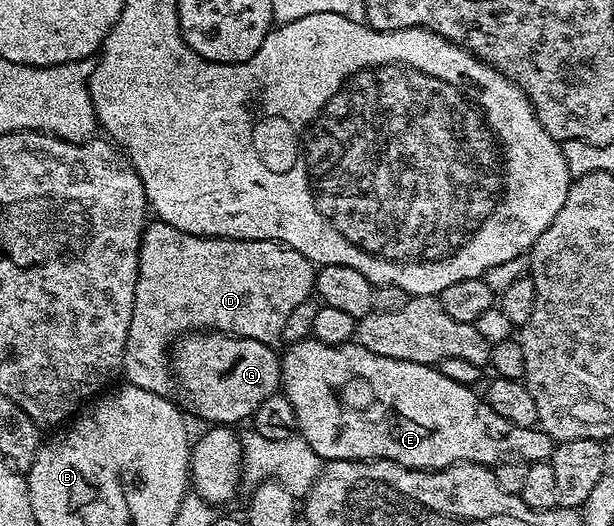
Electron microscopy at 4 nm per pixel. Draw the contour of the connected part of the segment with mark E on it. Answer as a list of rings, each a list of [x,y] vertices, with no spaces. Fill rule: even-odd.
[[[311,335],[304,341],[289,344],[283,350],[280,359],[280,383],[284,396],[290,399],[296,412],[296,427],[299,436],[304,437],[306,443],[310,443],[310,447],[314,447],[314,451],[324,463],[330,461],[393,461],[407,469],[445,469],[451,465],[458,465],[462,461],[468,461],[472,465],[495,467],[515,457],[525,463],[548,461],[554,448],[552,437],[546,435],[543,429],[518,427],[514,423],[502,419],[502,415],[498,415],[498,411],[491,409],[483,396],[476,397],[477,390],[475,388],[448,379],[446,375],[440,373],[437,366],[388,359],[386,355],[374,355],[374,351],[366,351],[366,347],[355,343],[327,345],[322,341],[317,341]]]

